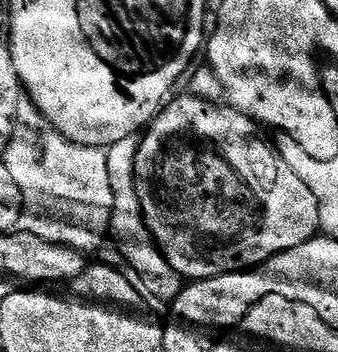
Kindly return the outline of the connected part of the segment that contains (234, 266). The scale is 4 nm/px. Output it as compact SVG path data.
M178 94L159 111L145 131L141 133L139 149L136 150L135 158L136 194L139 195L144 222L147 224L151 238L154 239L155 245L162 252L162 257L166 259L174 275L181 276L183 281L211 280L213 276L223 276L229 272L245 272L257 268L265 260L271 260L281 252L292 250L319 235L321 229L320 206L317 199L313 197L312 190L296 176L295 171L288 166L284 158L278 155L275 145L269 139L268 141L261 140L254 133L254 128L256 129L255 121L232 107L223 106L221 103L211 103L191 94Z

